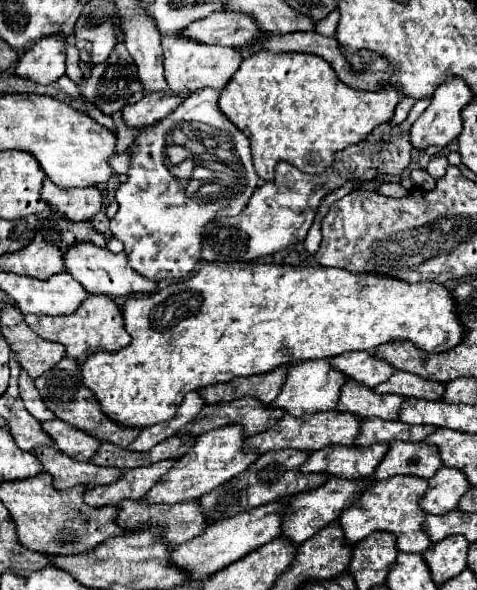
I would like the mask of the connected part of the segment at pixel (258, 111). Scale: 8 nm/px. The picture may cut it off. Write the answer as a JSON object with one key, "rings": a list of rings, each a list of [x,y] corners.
{"rings":[[[261,51],[247,59],[243,59],[237,73],[229,79],[219,97],[221,111],[229,117],[229,121],[249,139],[251,155],[257,175],[263,181],[275,179],[273,171],[279,161],[287,161],[301,171],[323,173],[331,163],[337,151],[347,145],[363,141],[377,125],[393,119],[395,105],[401,101],[399,91],[381,91],[367,93],[347,87],[339,81],[335,71],[327,65],[325,59],[313,57],[307,53],[269,53]]]}

